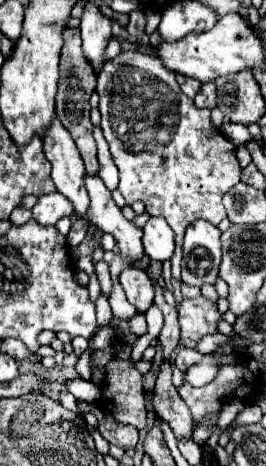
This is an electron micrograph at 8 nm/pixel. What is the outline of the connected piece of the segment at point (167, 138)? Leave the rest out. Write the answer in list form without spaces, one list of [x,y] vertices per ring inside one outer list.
[[[126,51],[120,53],[116,59],[104,63],[98,69],[96,93],[100,95],[100,127],[104,139],[110,145],[112,161],[120,173],[118,191],[122,193],[128,205],[134,201],[142,201],[150,215],[164,217],[174,229],[176,251],[172,257],[172,277],[180,279],[182,239],[186,227],[196,219],[206,219],[212,225],[218,225],[222,219],[226,219],[222,195],[240,181],[242,171],[236,159],[236,147],[226,137],[222,137],[222,133],[210,119],[210,111],[194,107],[194,101],[180,91],[174,73],[166,71],[166,67],[162,67],[162,63],[158,63],[152,55],[140,51]]]

